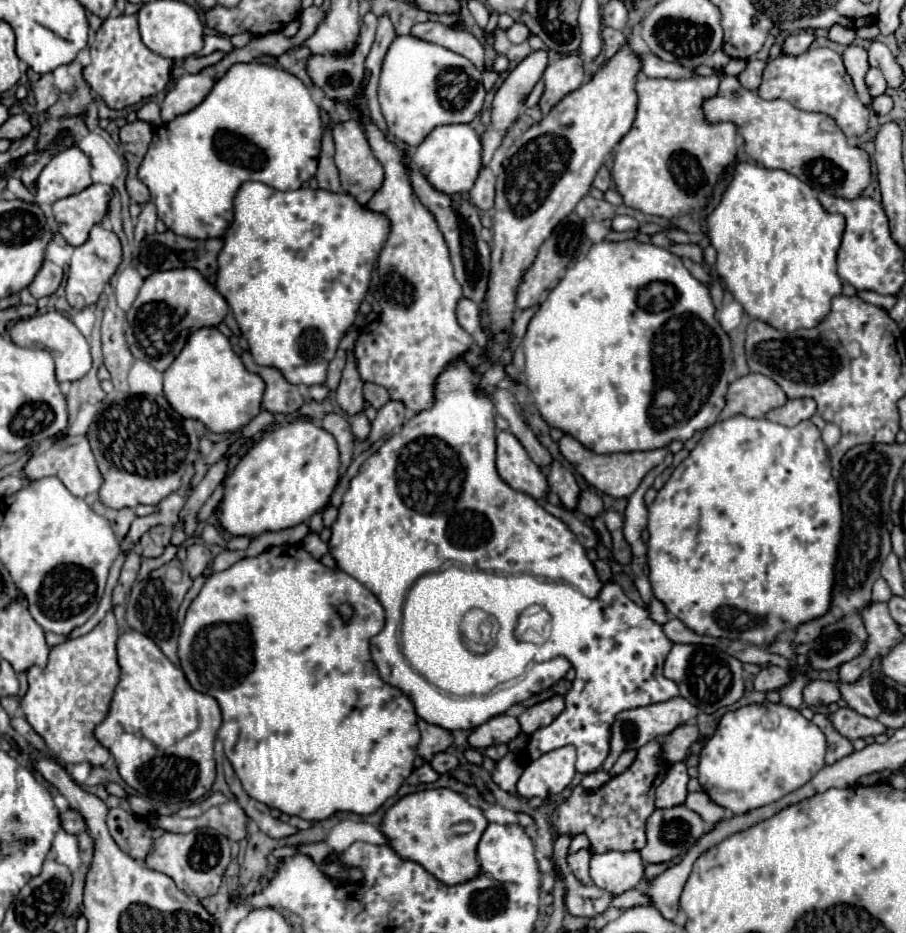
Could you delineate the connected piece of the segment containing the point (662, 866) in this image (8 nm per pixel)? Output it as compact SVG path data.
M680 857L674 859L674 861L668 861L668 863L650 863L650 865L646 865L646 869L644 869L644 881L650 883L654 877L658 877L662 871L666 871L668 867L672 867L678 861L680 861Z

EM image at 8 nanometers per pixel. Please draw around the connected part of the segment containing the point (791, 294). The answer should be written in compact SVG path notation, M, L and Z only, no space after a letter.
M740 163L736 167L736 173L734 173L734 179L730 181L720 205L714 209L714 213L708 217L708 227L710 227L710 243L714 245L714 249L718 251L718 261L716 261L716 271L718 275L722 277L722 281L726 283L726 289L732 293L732 297L736 301L742 303L744 311L752 317L752 319L758 319L758 321L764 321L768 323L770 327L778 329L778 331L796 331L796 329L812 329L812 327L818 327L826 315L830 313L830 301L838 295L842 295L842 281L838 277L838 271L836 271L836 253L840 249L840 241L842 241L842 233L844 233L844 227L846 227L846 219L844 215L840 213L828 213L820 201L816 199L816 193L812 191L810 185L802 183L800 179L792 177L790 173L784 173L784 171L776 171L776 169L766 169L766 167L760 167L756 163Z

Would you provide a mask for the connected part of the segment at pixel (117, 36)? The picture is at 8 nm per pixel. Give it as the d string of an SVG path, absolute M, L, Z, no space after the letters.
M118 15L104 19L102 27L96 33L94 43L90 45L92 61L84 69L84 79L90 89L104 99L110 109L122 109L128 105L136 105L142 99L148 99L160 93L170 81L172 61L164 57L156 57L150 49L144 49L138 33L136 15Z

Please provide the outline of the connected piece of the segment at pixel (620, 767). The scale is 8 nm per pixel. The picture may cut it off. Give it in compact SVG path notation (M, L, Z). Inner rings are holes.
M628 751L628 753L622 753L620 757L618 757L618 761L614 763L614 767L610 769L610 775L612 777L616 777L616 775L620 775L624 769L628 769L630 765L632 765L632 761L636 759L636 751Z

